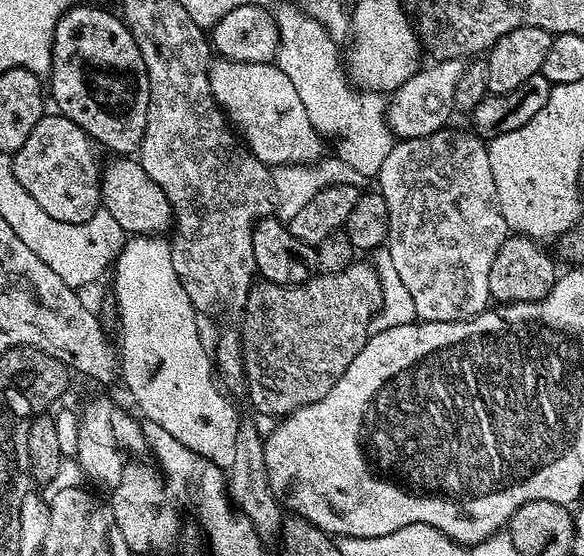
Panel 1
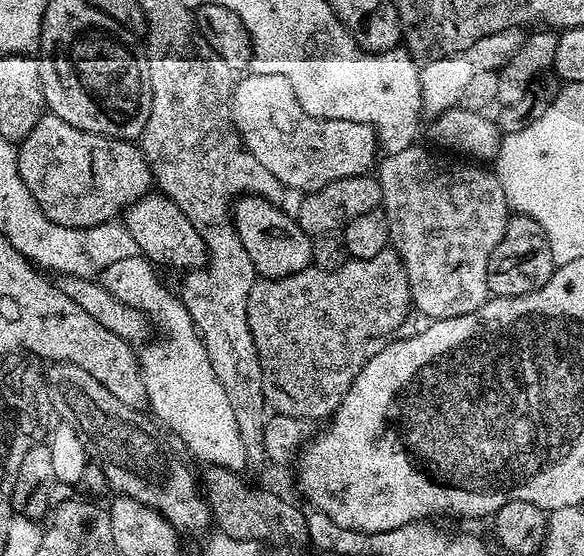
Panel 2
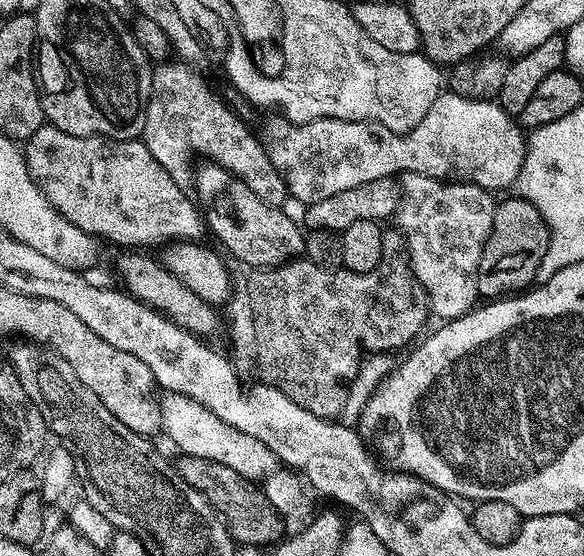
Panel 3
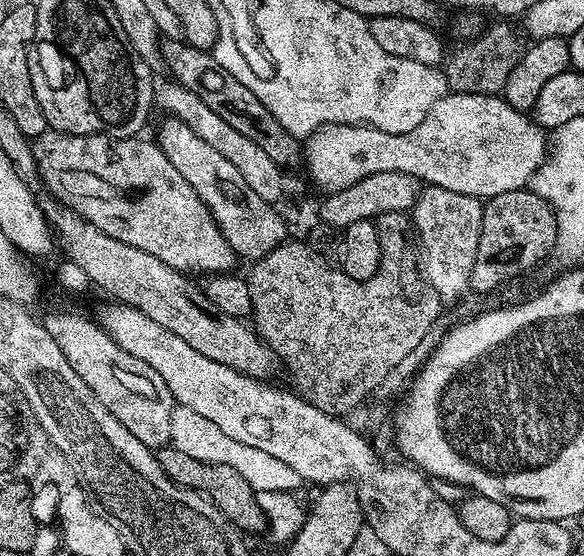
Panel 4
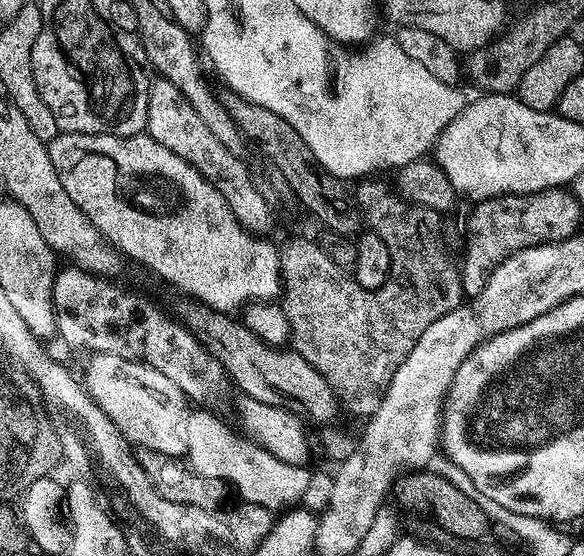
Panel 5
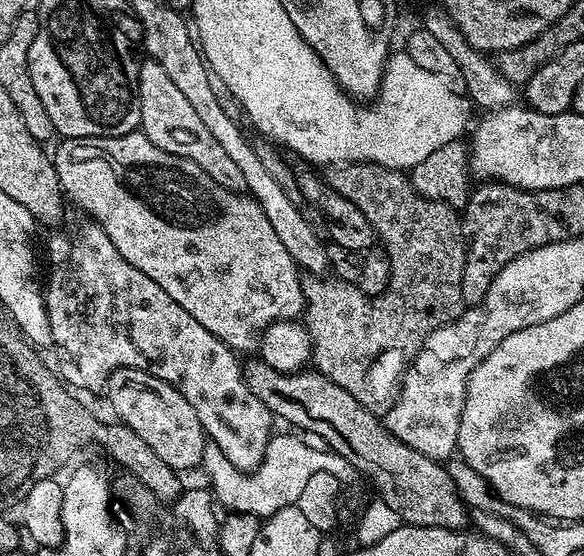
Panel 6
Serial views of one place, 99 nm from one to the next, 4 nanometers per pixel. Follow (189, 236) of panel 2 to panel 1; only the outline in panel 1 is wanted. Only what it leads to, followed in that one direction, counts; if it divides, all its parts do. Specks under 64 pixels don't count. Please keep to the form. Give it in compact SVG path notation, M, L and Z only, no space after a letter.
M112 158L109 164L103 165L100 174L100 202L103 211L109 212L118 221L118 226L122 226L122 230L126 234L133 236L164 234L164 231L167 233L174 224L172 207L166 194L162 194L162 186L158 186L158 182L154 182L154 178L150 178L150 174L146 174L146 170L142 170L140 161L136 158Z

